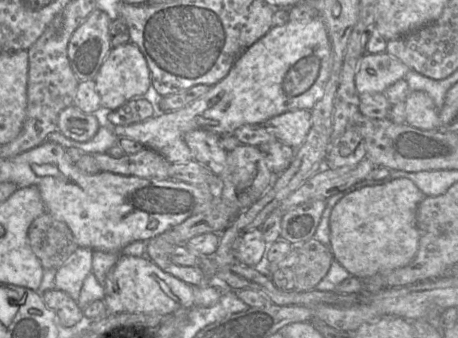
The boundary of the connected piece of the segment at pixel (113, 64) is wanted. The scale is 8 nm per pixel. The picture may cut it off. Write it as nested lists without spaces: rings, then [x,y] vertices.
[[[130,41],[123,45],[112,47],[94,78],[96,90],[101,98],[101,107],[105,111],[117,109],[125,102],[150,96],[152,93],[151,72],[140,49]]]

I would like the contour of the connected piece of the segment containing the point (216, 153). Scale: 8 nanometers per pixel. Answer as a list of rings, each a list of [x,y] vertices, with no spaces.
[[[204,129],[187,132],[184,139],[191,150],[193,160],[207,167],[220,177],[226,169],[226,155],[219,145],[219,136]]]

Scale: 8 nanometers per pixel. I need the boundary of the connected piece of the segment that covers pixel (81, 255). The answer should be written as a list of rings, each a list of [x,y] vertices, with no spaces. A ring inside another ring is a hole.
[[[79,247],[71,256],[56,269],[55,289],[67,293],[73,300],[77,300],[84,279],[92,269],[93,250]]]

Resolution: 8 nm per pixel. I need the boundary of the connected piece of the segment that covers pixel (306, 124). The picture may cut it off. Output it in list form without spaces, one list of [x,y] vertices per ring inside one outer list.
[[[288,111],[266,120],[263,125],[277,140],[295,150],[303,143],[310,130],[311,111]]]

